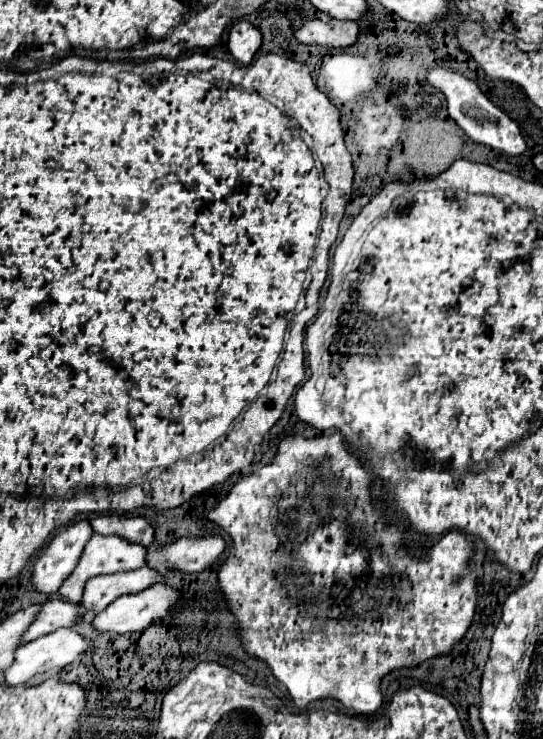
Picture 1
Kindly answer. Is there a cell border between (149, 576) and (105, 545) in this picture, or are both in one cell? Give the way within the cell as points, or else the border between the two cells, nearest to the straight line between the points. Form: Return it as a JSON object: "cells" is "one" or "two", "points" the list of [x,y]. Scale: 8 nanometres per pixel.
{"cells":"two","points":[[81,602],[86,583],[90,579],[100,575],[135,571],[147,566]]}

